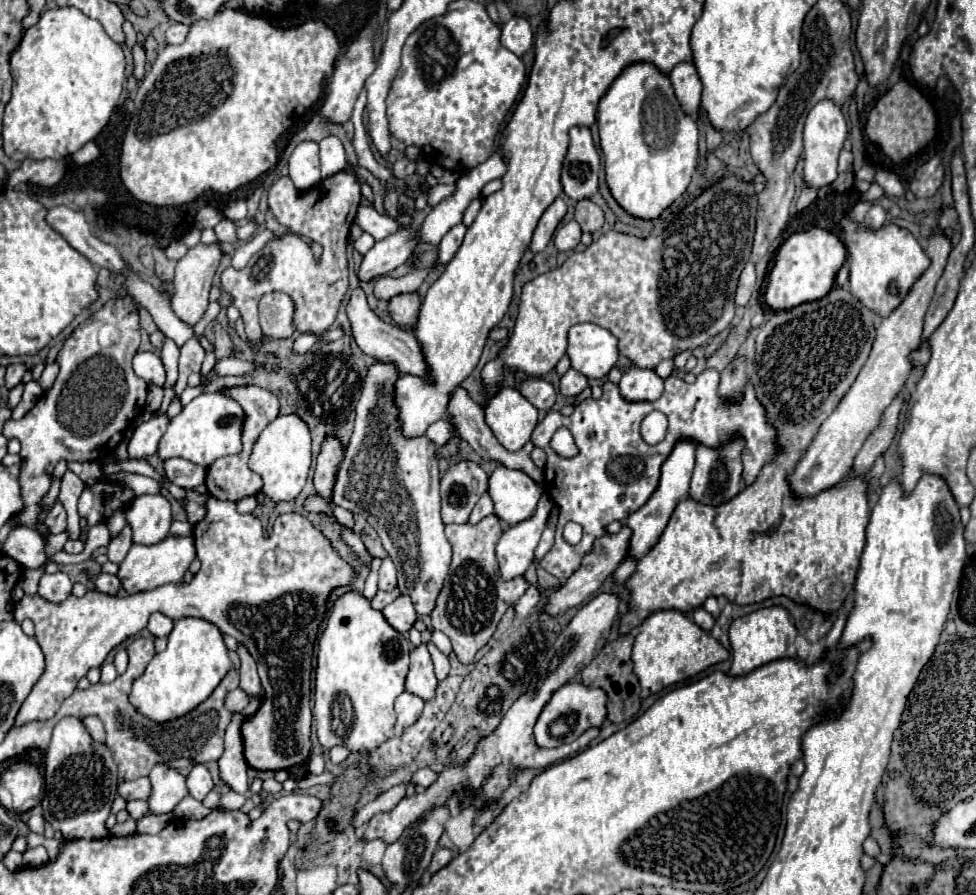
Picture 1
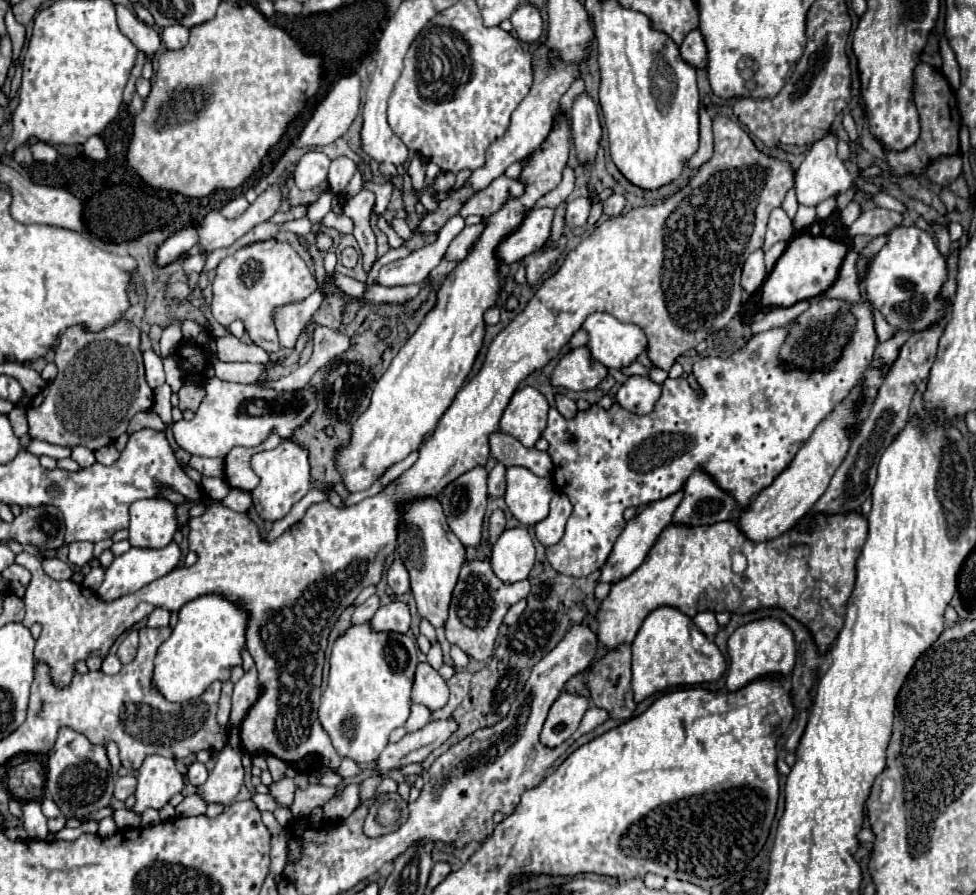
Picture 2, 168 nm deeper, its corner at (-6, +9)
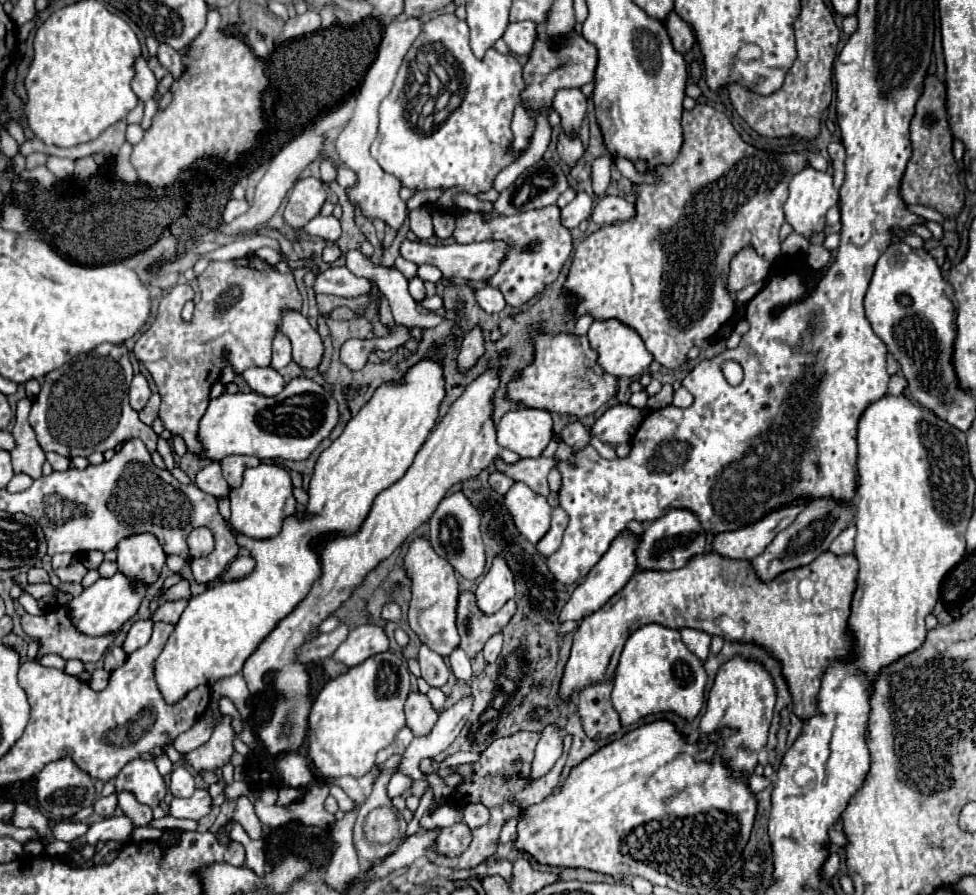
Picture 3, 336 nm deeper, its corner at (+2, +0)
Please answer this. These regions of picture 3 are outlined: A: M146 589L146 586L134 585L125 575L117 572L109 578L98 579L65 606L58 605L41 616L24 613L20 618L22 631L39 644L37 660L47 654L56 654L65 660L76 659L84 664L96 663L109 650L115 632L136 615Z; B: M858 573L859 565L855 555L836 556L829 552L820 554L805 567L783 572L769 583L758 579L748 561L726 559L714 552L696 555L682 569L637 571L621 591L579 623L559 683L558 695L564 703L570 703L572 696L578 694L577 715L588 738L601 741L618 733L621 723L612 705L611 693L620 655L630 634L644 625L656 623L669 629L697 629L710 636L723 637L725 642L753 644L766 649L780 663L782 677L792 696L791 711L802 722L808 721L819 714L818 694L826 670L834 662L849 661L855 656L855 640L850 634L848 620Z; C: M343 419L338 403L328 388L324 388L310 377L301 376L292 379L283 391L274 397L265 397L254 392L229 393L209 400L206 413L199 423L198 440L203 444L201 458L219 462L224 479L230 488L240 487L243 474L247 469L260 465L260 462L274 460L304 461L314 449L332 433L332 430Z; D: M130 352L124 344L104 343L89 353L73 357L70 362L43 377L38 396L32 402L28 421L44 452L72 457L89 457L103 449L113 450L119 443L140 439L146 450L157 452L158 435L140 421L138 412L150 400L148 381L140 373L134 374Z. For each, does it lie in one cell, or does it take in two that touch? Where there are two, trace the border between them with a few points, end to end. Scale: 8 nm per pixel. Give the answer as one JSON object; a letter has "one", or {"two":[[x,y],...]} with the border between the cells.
{"A":{"two":[[65,606],[69,621],[84,634],[100,636],[108,632],[114,633]]},"B":{"two":[[612,680],[589,684],[579,694]]},"C":{"two":[[218,461],[223,456],[229,454],[253,455],[261,461]]},"D":{"two":[[135,374],[129,382],[127,395],[129,404],[137,412]]}}

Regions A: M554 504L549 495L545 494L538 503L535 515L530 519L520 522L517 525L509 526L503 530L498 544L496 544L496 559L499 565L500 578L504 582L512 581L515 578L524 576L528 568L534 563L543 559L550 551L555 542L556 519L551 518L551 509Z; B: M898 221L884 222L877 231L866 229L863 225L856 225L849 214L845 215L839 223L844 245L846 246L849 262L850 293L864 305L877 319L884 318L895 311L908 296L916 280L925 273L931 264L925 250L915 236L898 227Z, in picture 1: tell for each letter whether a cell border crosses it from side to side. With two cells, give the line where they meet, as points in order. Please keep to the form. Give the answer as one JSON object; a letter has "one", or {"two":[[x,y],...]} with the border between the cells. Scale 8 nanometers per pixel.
{"A":{"two":[[551,518],[545,524],[533,550],[536,561]]},"B":"one"}

